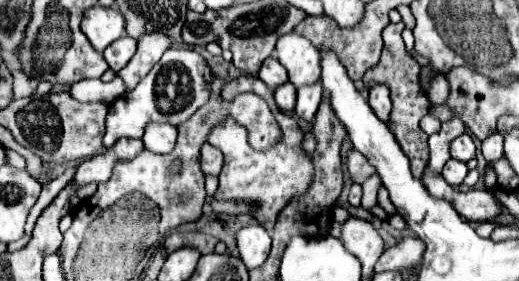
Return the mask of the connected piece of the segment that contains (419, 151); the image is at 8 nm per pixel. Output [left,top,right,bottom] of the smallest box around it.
[364,23,430,179]

